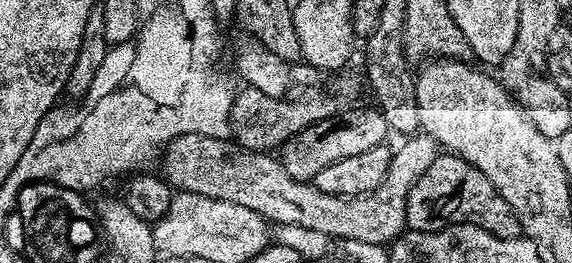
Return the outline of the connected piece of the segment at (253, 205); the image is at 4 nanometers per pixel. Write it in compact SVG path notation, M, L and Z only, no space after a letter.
M202 134L176 136L168 143L162 152L162 176L173 189L218 198L222 202L234 202L234 206L246 206L276 226L306 226L306 230L318 230L318 234L336 240L388 246L405 231L408 222L406 202L410 190L414 182L430 170L430 162L434 162L438 154L438 145L432 136L412 134L405 140L408 141L400 149L397 147L393 151L390 170L382 186L361 196L322 194L315 183L290 178L275 155L248 151L231 139L219 140Z

